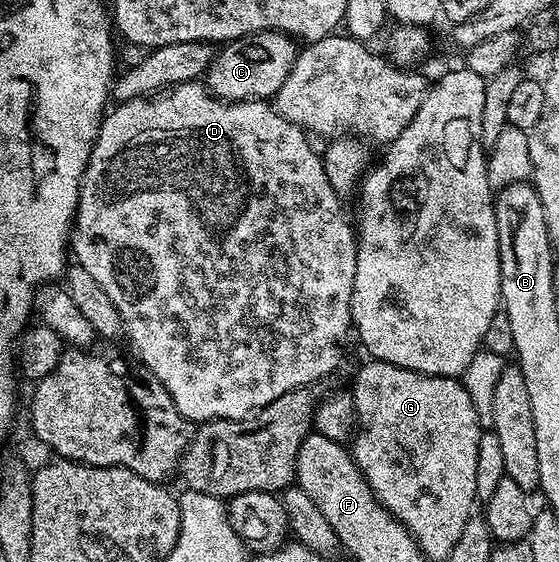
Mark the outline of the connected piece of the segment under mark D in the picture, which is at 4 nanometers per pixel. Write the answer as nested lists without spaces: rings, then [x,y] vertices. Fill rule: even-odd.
[[[200,81],[184,82],[178,86],[171,86],[164,92],[158,92],[147,98],[132,98],[129,102],[123,102],[114,105],[114,107],[114,110],[112,107],[102,117],[101,124],[97,127],[97,138],[93,142],[93,151],[89,157],[87,168],[81,177],[75,229],[71,234],[71,254],[72,257],[73,254],[77,257],[74,258],[76,265],[87,268],[87,272],[91,272],[91,276],[95,276],[95,280],[103,287],[103,292],[107,292],[107,296],[111,296],[111,304],[115,304],[115,308],[119,308],[121,325],[127,338],[129,334],[130,344],[137,349],[137,354],[141,357],[142,364],[149,369],[146,371],[152,377],[157,378],[159,384],[163,384],[163,388],[167,388],[171,400],[175,400],[175,408],[179,408],[179,412],[183,412],[183,416],[194,424],[213,422],[217,418],[240,420],[241,418],[248,418],[249,415],[257,413],[258,410],[262,410],[264,406],[271,404],[271,400],[279,400],[279,396],[283,396],[283,392],[291,392],[299,389],[301,386],[312,387],[314,384],[317,384],[313,382],[327,377],[340,364],[341,357],[345,354],[344,342],[351,338],[351,327],[353,324],[351,292],[355,288],[357,236],[354,223],[351,221],[351,218],[349,222],[344,208],[341,207],[341,202],[343,202],[342,195],[337,194],[335,188],[331,188],[331,180],[327,180],[327,172],[325,171],[322,155],[318,151],[316,154],[313,151],[312,144],[309,143],[311,141],[310,135],[293,122],[288,122],[268,101],[225,102],[222,98],[217,98],[211,93],[208,86]]]

